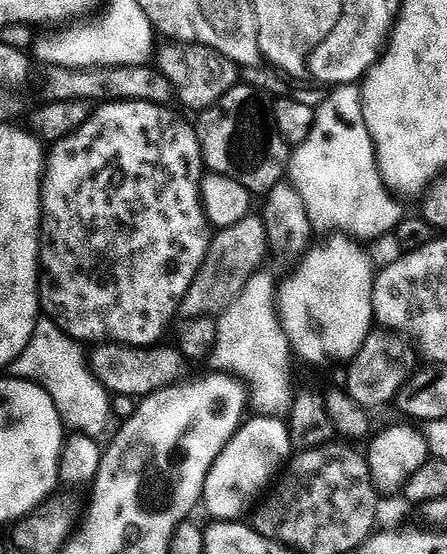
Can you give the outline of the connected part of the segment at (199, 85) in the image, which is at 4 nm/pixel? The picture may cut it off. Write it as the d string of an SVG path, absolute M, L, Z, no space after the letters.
M168 39L155 50L154 65L172 85L175 100L188 109L201 111L218 103L231 88L238 84L237 66L227 61L221 53L205 45L193 45Z

